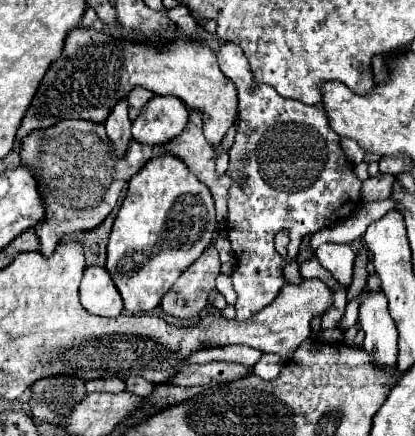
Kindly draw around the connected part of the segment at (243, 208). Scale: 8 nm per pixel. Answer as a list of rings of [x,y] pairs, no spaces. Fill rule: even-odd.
[[[228,42],[220,44],[218,64],[220,64],[220,70],[234,82],[238,90],[238,132],[228,152],[230,162],[226,170],[226,174],[234,180],[234,186],[228,192],[226,228],[228,228],[228,240],[236,256],[236,268],[232,272],[234,290],[238,294],[236,320],[246,320],[246,318],[252,318],[254,312],[260,312],[270,302],[274,302],[274,298],[280,294],[280,290],[286,284],[284,266],[296,260],[304,238],[334,224],[342,208],[346,218],[360,206],[362,180],[354,174],[352,162],[348,162],[346,156],[344,158],[340,156],[344,154],[340,146],[340,136],[330,128],[322,104],[306,106],[298,100],[282,98],[272,86],[256,84],[254,78],[250,78],[248,60],[236,44],[228,44]],[[278,154],[302,154],[300,164],[296,164],[294,170],[286,170],[286,168],[280,170]],[[280,230],[290,232],[290,246],[288,246],[286,258],[282,258],[274,248],[274,236]]]

